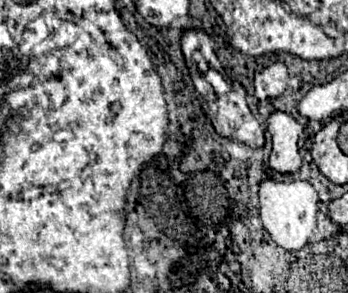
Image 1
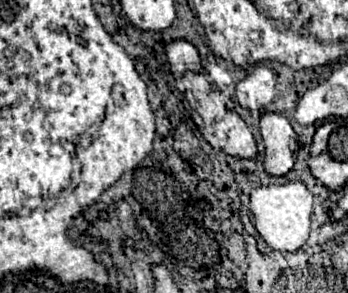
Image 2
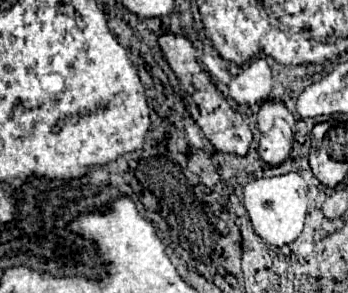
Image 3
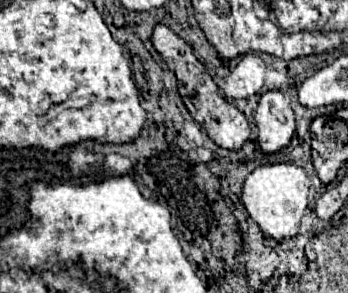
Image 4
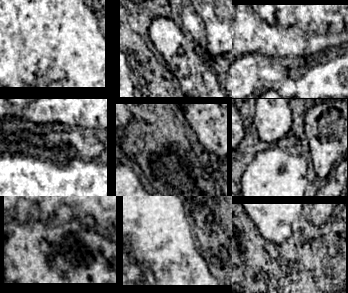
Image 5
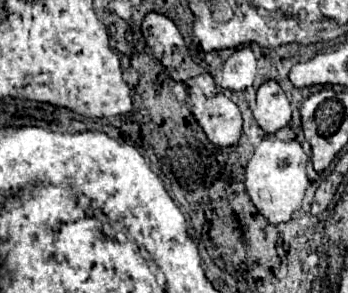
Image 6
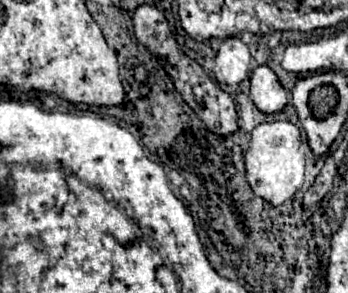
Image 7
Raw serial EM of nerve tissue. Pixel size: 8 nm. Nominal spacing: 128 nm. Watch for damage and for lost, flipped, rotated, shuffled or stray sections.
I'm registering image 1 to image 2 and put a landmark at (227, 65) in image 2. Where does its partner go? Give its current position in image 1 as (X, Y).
(235, 50)

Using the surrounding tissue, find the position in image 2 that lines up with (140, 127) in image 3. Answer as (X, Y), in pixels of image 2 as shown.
(141, 130)

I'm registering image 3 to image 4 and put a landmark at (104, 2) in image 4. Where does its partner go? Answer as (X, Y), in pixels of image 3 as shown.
(104, 2)

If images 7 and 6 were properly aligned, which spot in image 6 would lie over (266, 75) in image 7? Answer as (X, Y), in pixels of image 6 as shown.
(270, 82)

